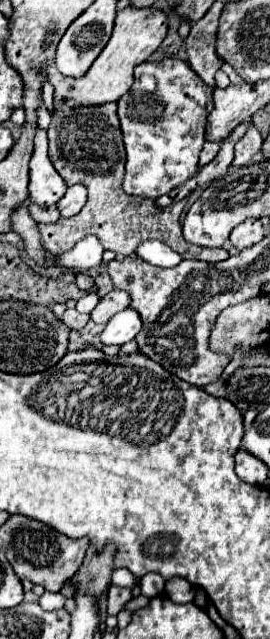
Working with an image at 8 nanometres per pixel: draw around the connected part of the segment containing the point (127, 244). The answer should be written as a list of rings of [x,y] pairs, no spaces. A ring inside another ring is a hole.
[[[62,101],[60,107],[52,111],[52,123],[48,127],[48,139],[50,139],[48,153],[56,171],[64,177],[68,185],[82,183],[88,189],[88,201],[78,215],[70,219],[62,217],[54,225],[40,225],[44,245],[50,249],[50,253],[62,255],[74,249],[74,245],[86,235],[96,235],[102,241],[104,249],[110,249],[122,255],[136,253],[142,241],[158,239],[170,245],[174,251],[178,251],[182,259],[198,259],[208,263],[228,259],[228,251],[222,247],[216,247],[216,249],[200,247],[184,239],[180,213],[187,203],[187,198],[162,209],[155,207],[154,200],[132,197],[122,191],[126,153],[122,145],[122,131],[120,131],[120,119],[116,113],[118,111],[116,103],[86,105],[86,107],[68,107],[68,105],[70,105],[68,101]],[[150,213],[156,213],[162,217],[148,217]]]

